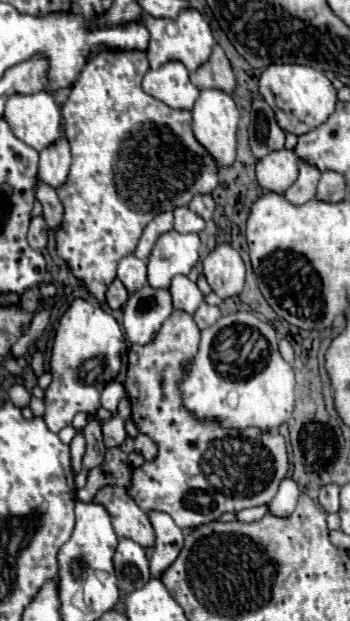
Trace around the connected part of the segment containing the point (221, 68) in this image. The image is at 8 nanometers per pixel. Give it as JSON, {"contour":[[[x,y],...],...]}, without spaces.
{"contour":[[[218,43],[214,45],[210,59],[204,65],[200,65],[196,71],[190,73],[190,79],[198,89],[216,87],[216,89],[234,93],[234,87],[236,87],[236,79],[234,79],[230,61]]]}

